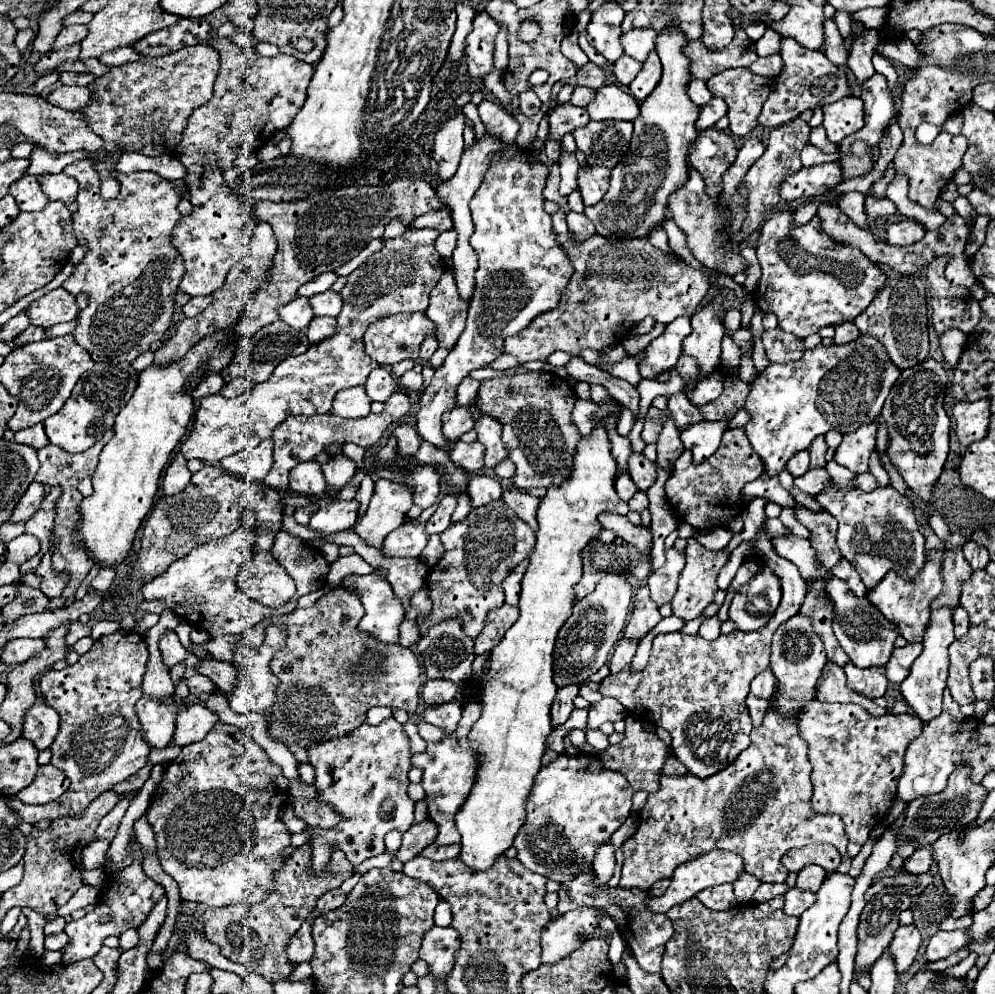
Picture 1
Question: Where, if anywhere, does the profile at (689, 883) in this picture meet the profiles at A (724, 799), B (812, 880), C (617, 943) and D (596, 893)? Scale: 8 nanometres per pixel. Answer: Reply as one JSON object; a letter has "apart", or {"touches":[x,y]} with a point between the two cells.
{"A":{"touches":[707,852]},"B":"apart","C":"apart","D":{"touches":[651,909]}}

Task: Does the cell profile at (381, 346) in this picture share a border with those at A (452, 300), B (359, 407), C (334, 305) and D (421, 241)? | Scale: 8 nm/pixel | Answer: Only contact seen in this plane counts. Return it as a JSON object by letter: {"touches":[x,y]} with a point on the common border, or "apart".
{"A":{"touches":[431,321]},"B":"apart","C":"apart","D":{"touches":[376,320]}}

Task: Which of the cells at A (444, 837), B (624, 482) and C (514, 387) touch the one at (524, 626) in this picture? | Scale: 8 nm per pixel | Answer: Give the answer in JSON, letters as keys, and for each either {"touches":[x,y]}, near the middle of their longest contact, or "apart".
{"A":{"touches":[475,750]},"B":{"touches":[616,492]},"C":{"touches":[571,471]}}

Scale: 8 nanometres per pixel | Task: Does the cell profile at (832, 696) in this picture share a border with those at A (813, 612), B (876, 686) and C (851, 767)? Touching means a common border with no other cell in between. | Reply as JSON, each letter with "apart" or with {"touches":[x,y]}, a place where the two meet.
{"A":{"touches":[835,662]},"B":{"touches":[854,690]},"C":{"touches":[851,703]}}

